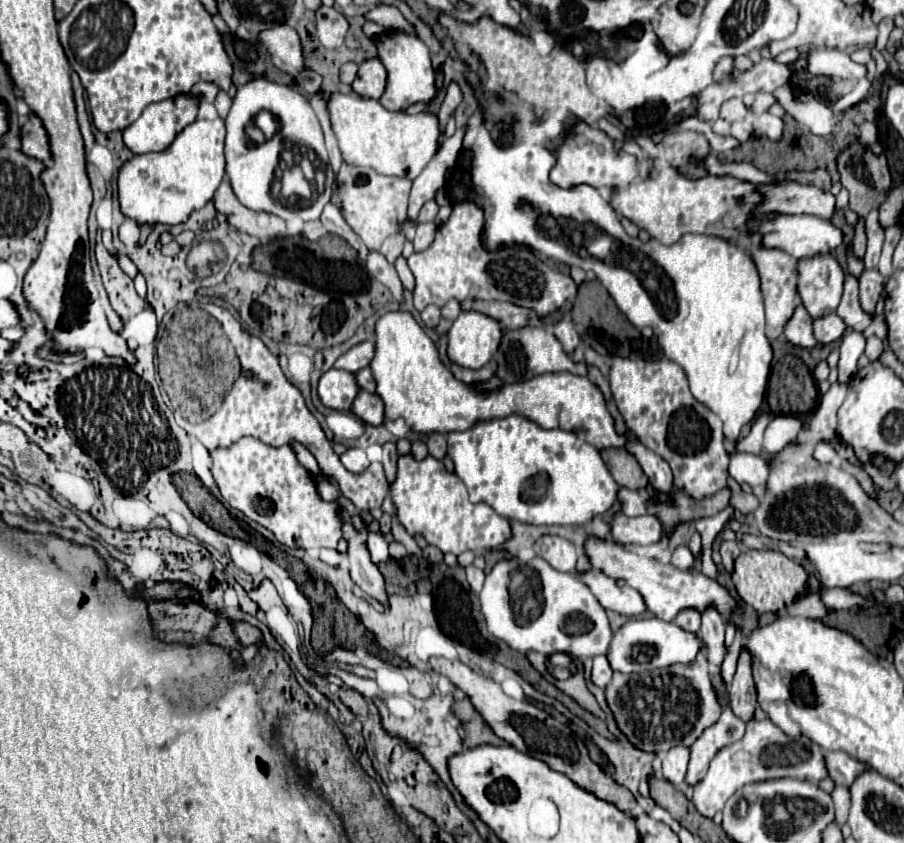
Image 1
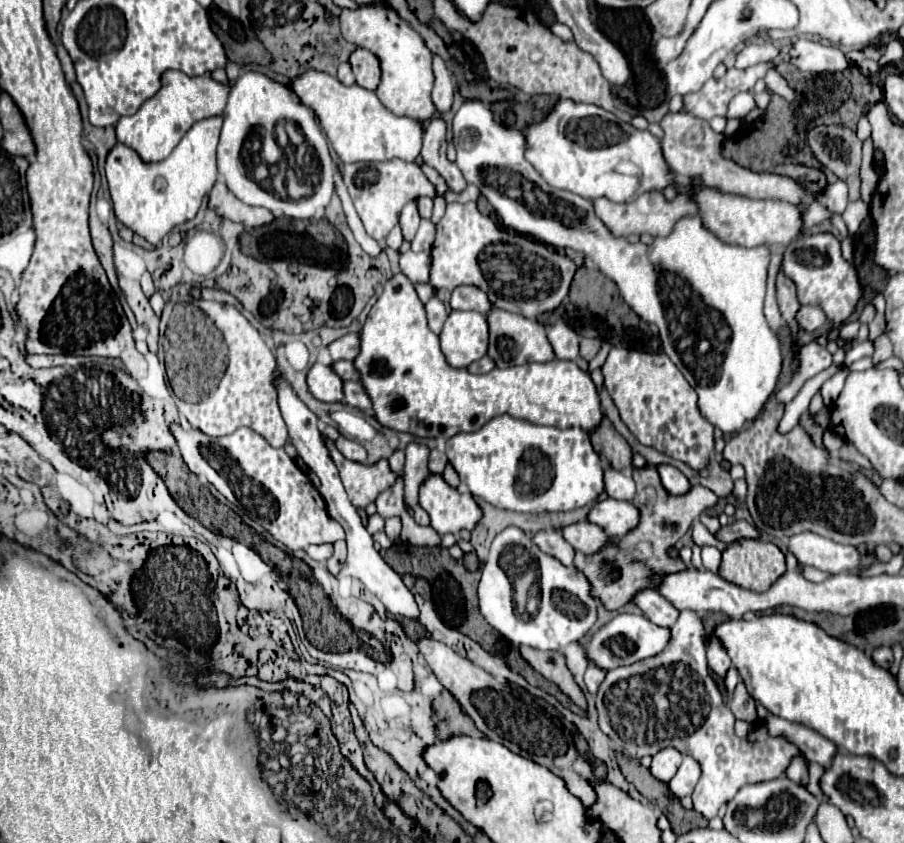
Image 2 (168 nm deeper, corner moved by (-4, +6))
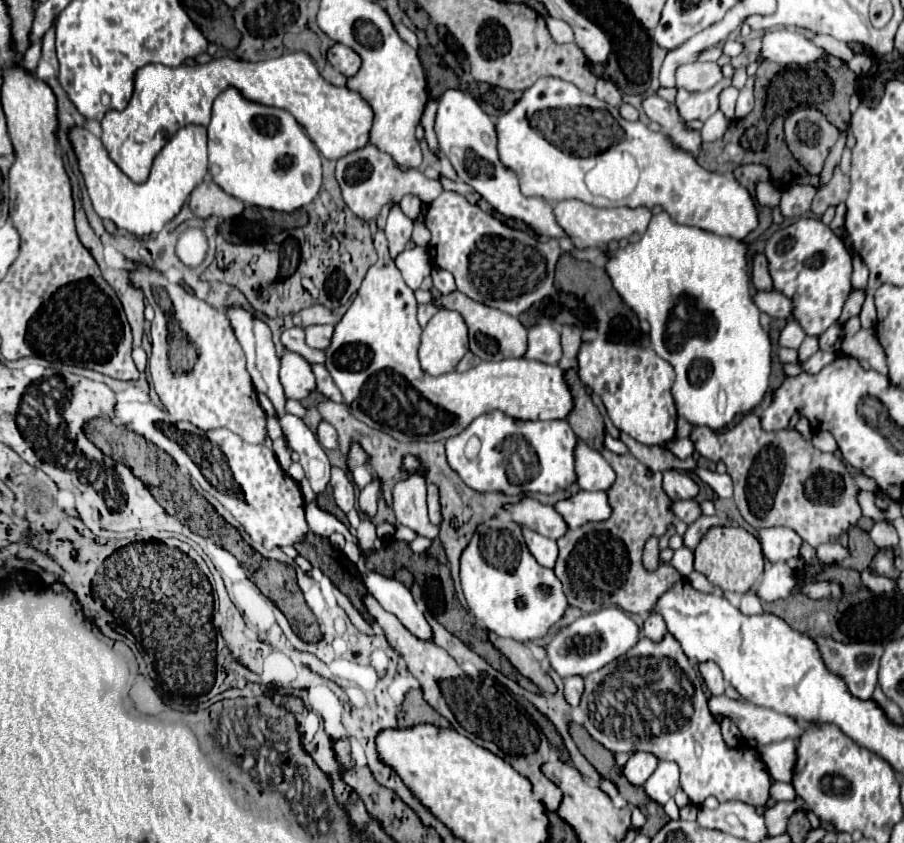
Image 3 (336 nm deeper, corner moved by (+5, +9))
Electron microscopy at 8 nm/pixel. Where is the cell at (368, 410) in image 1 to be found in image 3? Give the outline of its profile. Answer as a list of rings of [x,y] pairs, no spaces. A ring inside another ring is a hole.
[[[311,364],[311,370],[315,374],[315,380],[317,380],[317,392],[323,394],[325,398],[333,400],[333,402],[343,402],[343,396],[341,392],[337,390],[337,386],[333,384],[333,378],[329,376],[329,372],[325,370],[325,366],[317,366],[317,364]]]

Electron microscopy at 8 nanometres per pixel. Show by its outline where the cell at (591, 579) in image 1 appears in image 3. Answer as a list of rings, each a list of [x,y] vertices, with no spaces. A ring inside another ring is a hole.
[[[649,614],[647,616],[645,626],[643,626],[643,634],[653,642],[661,642],[661,638],[667,634],[665,620],[661,618],[661,614]]]

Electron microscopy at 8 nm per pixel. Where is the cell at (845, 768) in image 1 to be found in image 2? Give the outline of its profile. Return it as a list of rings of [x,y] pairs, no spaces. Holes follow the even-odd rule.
[[[774,715],[766,717],[764,723],[766,723],[770,735],[784,735],[784,737],[788,737],[792,743],[796,743],[802,749],[802,753],[806,753],[806,757],[810,761],[820,759],[820,763],[824,767],[830,767],[828,759],[834,757],[834,753],[838,753],[838,747],[832,741],[828,741],[820,733],[816,733],[816,731],[804,727],[804,725],[790,723],[790,721],[786,721],[782,717],[774,717]]]

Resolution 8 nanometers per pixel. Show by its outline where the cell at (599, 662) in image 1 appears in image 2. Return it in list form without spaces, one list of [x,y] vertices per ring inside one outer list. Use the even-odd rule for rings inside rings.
[[[588,665],[586,669],[586,675],[584,675],[584,681],[586,681],[586,687],[590,693],[596,693],[600,683],[604,681],[606,677],[606,671],[604,669],[598,669],[598,665]]]

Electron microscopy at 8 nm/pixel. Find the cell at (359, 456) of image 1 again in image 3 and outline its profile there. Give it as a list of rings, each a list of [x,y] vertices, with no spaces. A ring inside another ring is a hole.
[[[321,420],[319,426],[317,426],[317,440],[319,440],[319,444],[323,448],[337,448],[337,432],[335,432],[335,428],[329,422]]]

